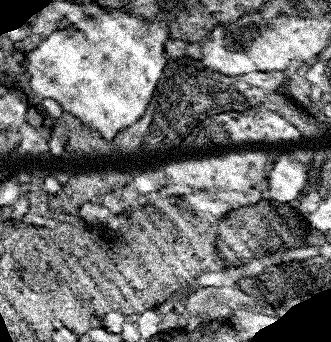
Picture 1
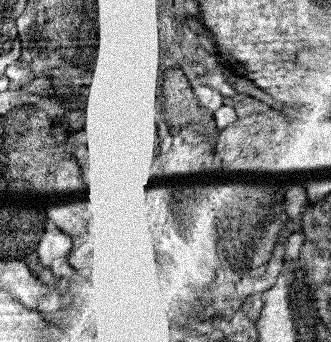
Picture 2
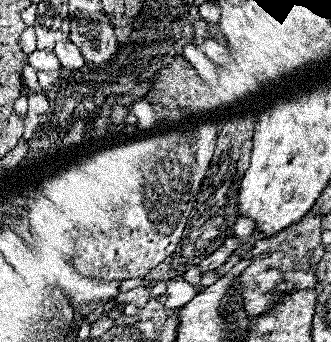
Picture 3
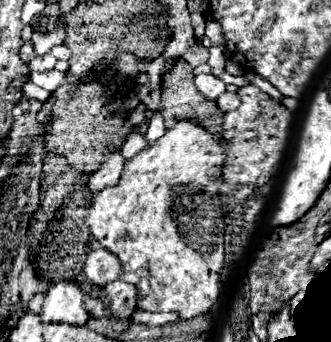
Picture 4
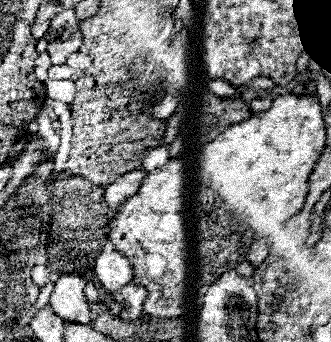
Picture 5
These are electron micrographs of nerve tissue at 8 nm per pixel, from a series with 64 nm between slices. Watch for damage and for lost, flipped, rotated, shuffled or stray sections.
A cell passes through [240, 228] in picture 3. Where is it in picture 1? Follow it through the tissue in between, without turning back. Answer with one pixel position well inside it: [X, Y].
[174, 47]

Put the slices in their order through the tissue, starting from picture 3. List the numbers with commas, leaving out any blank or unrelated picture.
3, 2, 4, 5, 1

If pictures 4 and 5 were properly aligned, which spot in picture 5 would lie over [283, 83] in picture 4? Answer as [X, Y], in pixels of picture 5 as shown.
[213, 60]

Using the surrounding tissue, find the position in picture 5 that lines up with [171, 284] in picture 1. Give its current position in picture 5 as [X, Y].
[79, 129]

